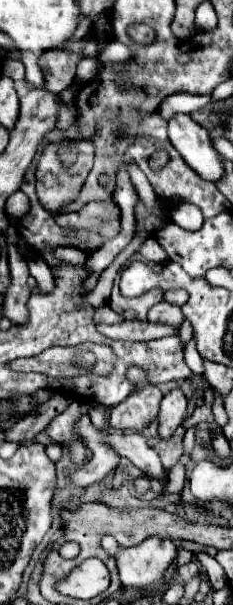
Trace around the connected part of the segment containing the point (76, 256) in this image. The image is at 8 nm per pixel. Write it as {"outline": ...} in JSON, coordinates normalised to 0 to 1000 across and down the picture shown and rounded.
{"outline":[[[236,408],[236,412],[219,412],[219,418],[236,421],[236,428],[262,428],[262,431],[305,435],[305,438],[348,438],[373,428],[373,421],[356,415],[296,412],[296,408]]]}

